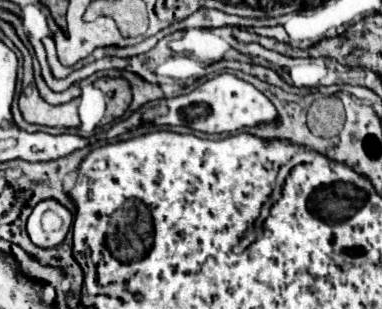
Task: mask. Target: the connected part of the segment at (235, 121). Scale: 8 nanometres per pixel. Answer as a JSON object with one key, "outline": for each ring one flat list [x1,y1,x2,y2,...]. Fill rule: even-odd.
{"outline":[[220,74,216,78,206,80,196,90,192,90,186,96,168,98,168,100,156,100,148,106,166,106,168,112,164,116,158,116,154,120,156,126,188,126,200,132,208,134,222,134,222,132,236,132,240,128,252,128,258,124,276,124,278,122,278,110,276,106,258,92,252,84,236,78,234,74]]}

